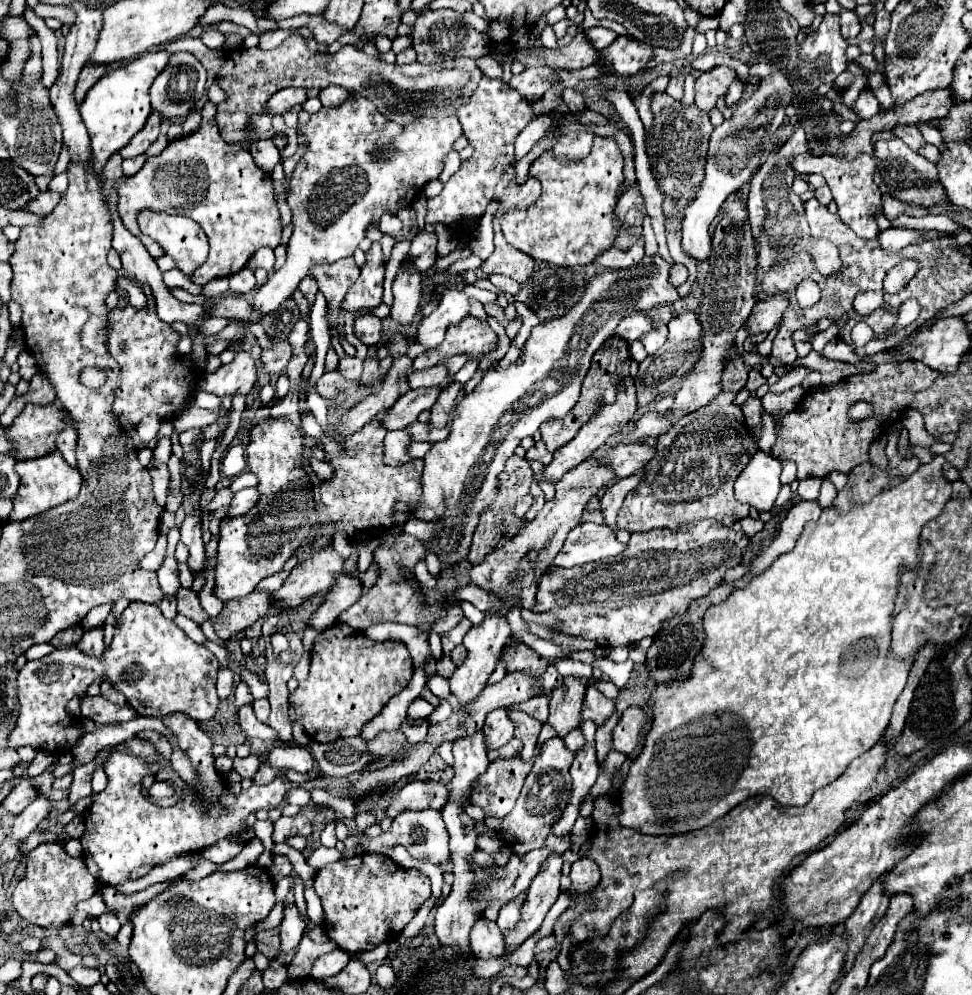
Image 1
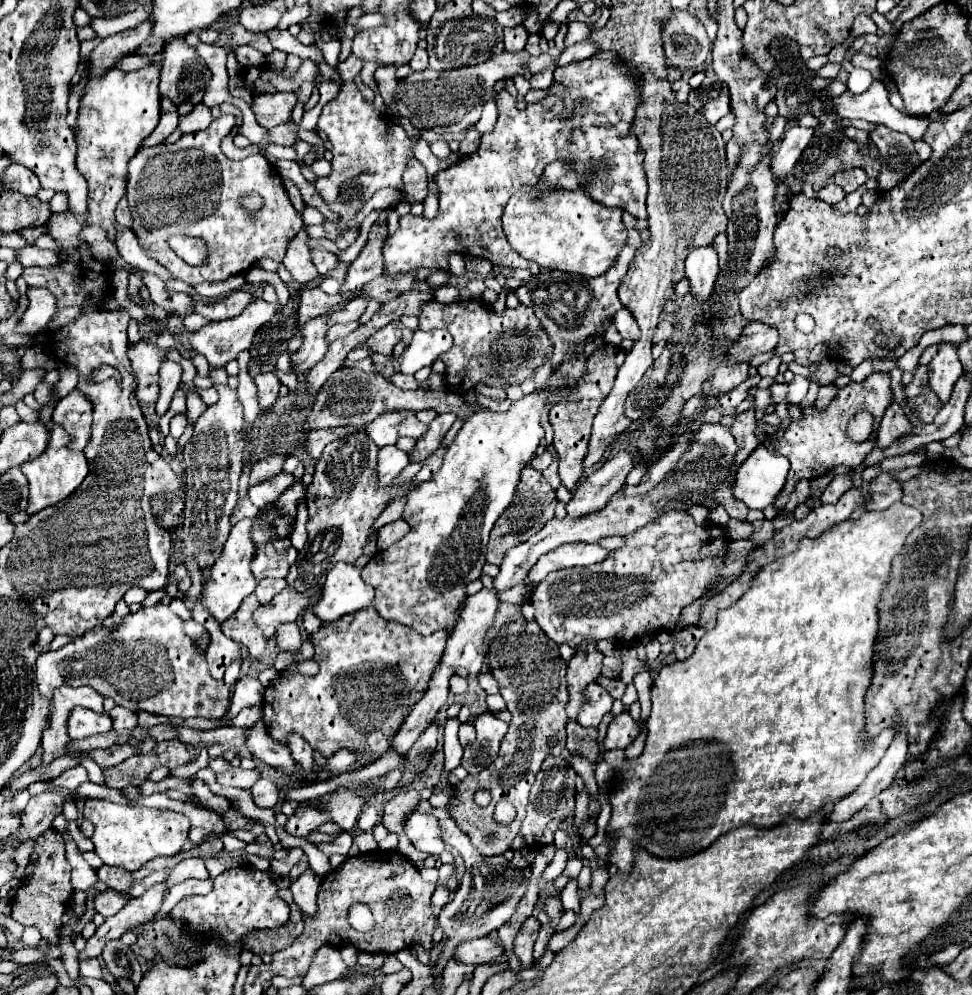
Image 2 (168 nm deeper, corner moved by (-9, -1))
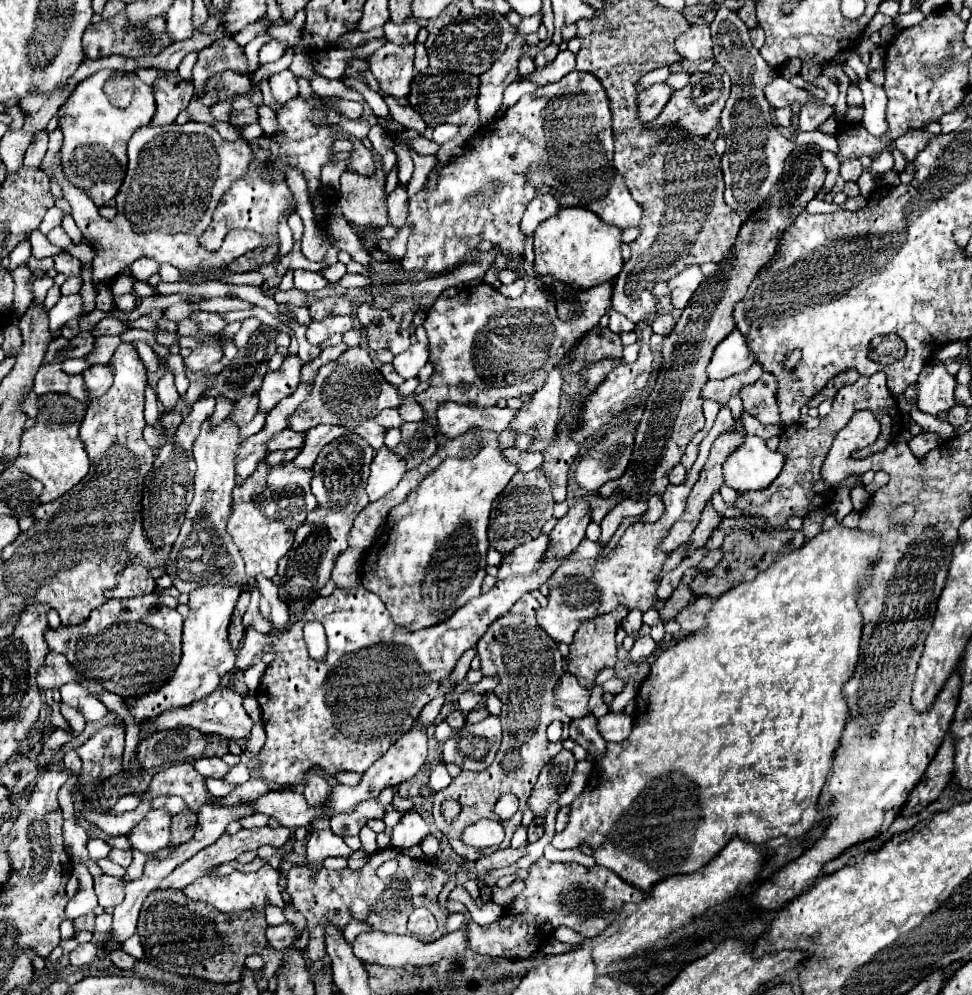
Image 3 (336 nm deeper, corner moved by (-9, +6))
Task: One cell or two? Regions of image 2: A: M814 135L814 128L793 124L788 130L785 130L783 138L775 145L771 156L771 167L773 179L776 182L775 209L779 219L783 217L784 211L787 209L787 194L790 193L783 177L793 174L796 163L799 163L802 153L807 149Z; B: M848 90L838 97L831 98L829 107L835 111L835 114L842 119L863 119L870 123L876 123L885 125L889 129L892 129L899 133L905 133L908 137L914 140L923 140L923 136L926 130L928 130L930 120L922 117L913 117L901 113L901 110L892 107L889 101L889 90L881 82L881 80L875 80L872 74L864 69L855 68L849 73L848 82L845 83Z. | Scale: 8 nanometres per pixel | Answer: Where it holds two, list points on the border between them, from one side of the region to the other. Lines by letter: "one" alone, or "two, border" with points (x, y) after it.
A: one
B: two, border (874, 79), (861, 92), (856, 93), (848, 90)

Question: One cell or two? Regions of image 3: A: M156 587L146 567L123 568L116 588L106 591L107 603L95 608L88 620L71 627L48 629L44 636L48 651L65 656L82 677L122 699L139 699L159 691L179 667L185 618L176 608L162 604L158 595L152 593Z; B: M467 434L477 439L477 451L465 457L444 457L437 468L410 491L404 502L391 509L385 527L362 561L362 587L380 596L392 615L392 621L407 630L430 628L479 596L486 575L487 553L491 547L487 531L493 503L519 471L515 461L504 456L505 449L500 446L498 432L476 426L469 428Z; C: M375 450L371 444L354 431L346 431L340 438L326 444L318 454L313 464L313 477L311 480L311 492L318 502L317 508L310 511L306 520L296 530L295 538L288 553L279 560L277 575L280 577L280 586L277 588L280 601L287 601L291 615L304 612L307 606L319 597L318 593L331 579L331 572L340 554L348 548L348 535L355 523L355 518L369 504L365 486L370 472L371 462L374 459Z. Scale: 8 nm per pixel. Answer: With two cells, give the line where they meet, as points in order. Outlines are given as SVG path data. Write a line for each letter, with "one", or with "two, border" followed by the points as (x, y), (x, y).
A: two, border (151, 593), (148, 592), (137, 597), (107, 599)
B: one
C: one

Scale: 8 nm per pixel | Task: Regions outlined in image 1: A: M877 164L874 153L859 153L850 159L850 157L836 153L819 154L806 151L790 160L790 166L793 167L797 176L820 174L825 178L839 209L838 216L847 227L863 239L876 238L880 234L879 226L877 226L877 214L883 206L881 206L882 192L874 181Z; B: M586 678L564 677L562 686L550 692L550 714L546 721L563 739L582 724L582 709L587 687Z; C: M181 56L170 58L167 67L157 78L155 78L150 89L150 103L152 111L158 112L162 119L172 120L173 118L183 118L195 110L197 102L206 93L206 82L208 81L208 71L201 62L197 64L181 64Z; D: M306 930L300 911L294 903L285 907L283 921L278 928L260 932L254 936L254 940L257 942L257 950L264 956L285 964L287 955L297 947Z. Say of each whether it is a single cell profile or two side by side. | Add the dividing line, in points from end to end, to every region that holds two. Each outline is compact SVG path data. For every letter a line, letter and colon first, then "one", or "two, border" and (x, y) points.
A: one
B: one
C: one
D: two, border (278, 927), (279, 945), (275, 958)

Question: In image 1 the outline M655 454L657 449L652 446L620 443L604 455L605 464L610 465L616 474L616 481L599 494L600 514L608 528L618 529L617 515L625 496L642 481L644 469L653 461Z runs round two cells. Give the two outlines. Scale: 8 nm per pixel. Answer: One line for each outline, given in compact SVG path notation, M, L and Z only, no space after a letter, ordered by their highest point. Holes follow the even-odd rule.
M620 443L611 448L603 460L612 467L616 480L620 480L637 473L638 470L646 469L647 464L655 458L655 454L657 449L652 446Z
M638 470L637 473L625 478L614 481L610 483L610 486L604 489L600 497L600 514L602 514L603 523L607 525L608 528L614 530L617 527L617 515L619 510L625 500L625 496L630 490L635 489L642 481L644 476L644 470Z

